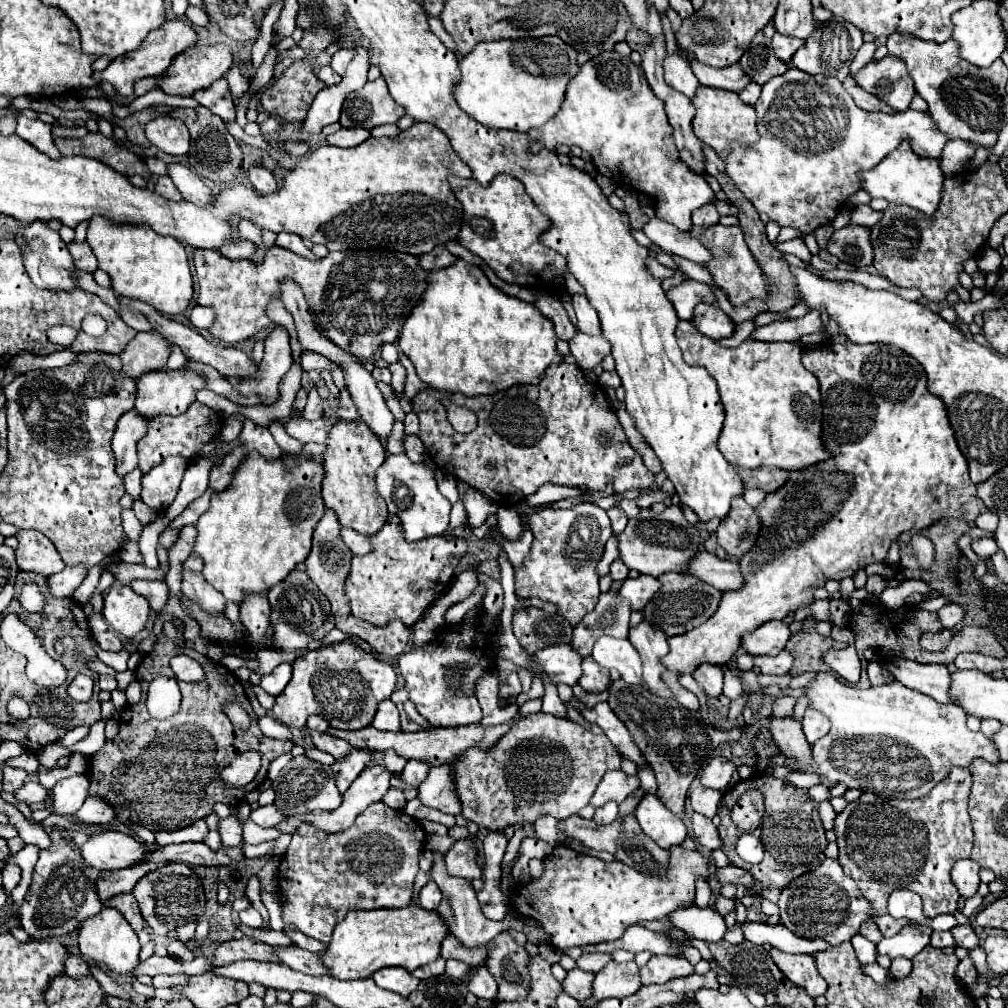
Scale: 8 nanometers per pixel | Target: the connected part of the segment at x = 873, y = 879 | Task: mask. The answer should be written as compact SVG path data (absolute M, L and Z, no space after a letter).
M952 768L950 776L942 780L926 798L916 800L890 800L878 798L876 794L864 792L858 800L850 802L834 820L834 832L838 842L838 862L844 872L858 884L860 892L870 900L874 922L878 924L882 936L894 936L904 926L914 924L908 918L892 918L886 910L888 896L898 888L910 888L920 894L924 902L924 916L936 918L940 914L954 914L958 908L958 890L950 878L950 870L956 860L968 858L972 850L972 826L968 816L968 792L972 786L972 774L968 768Z

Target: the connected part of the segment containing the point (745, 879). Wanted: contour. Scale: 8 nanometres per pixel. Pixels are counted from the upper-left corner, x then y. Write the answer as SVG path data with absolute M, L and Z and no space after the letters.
M728 864L728 866L724 866L724 868L718 868L716 870L716 880L720 882L720 884L724 884L724 882L730 882L730 884L744 884L744 886L752 886L752 874L748 874L746 870L742 870L742 868L738 868L738 866L732 866L732 864Z

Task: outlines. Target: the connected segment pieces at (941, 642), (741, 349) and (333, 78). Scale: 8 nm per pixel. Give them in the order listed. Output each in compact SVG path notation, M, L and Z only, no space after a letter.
M944 628L944 630L934 632L934 634L930 634L930 632L928 632L928 634L924 634L924 636L920 638L920 644L922 644L922 648L924 648L924 650L938 652L938 650L944 650L944 648L948 646L950 638L952 638L952 630Z
M680 322L676 328L676 338L682 348L684 360L690 364L704 366L710 376L714 376L724 404L726 420L718 438L718 448L722 456L732 466L742 468L764 468L776 466L782 470L802 470L810 464L830 458L830 452L822 446L822 404L818 380L802 366L802 346L798 342L762 342L748 338L736 348L726 348L718 340L706 338L696 330L692 322Z
M318 66L316 70L316 76L322 80L322 82L326 82L328 86L332 86L332 84L338 84L342 78L338 78L338 74L330 68L330 66Z

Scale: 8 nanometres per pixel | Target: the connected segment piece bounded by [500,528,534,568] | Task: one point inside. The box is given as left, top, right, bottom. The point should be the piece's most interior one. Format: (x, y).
(518, 551)

